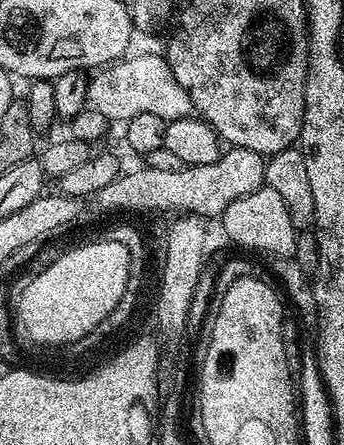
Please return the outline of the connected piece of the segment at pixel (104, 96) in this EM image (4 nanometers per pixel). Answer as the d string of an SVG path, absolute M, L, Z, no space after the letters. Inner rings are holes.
M160 52L135 53L96 70L89 77L89 90L85 96L88 108L99 111L99 115L111 123L124 123L135 119L135 115L159 115L166 123L194 116L191 99L183 87L179 87L164 56Z

